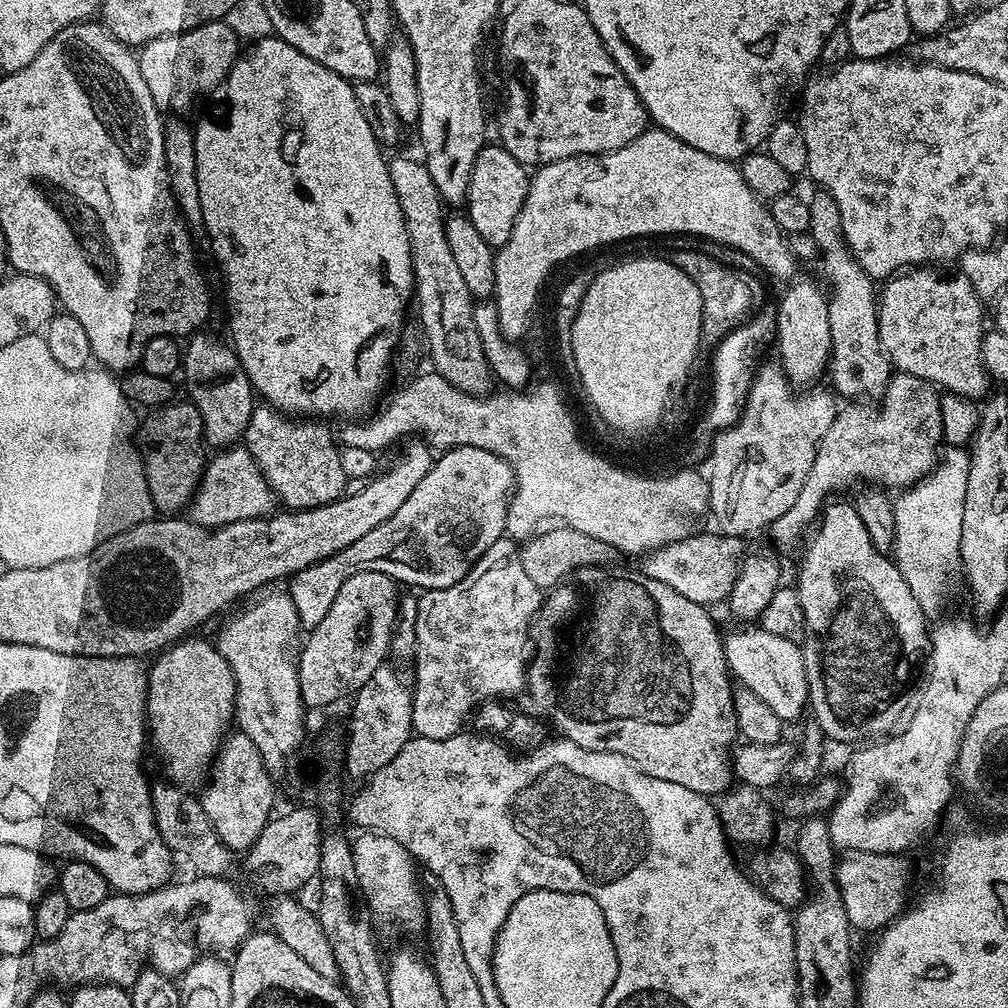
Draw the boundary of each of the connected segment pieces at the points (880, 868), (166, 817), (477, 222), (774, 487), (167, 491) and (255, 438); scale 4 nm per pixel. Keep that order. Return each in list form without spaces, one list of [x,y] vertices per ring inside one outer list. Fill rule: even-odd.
[[[844,852],[836,861],[836,881],[838,882],[838,890],[842,894],[842,906],[846,906],[846,918],[849,925],[853,929],[865,928],[866,931],[875,933],[877,930],[889,924],[891,920],[896,919],[901,912],[904,911],[908,900],[908,864],[904,861],[905,857],[900,854],[893,854],[891,852]]]
[[[163,782],[164,784],[156,784],[153,783],[151,785],[152,789],[152,809],[154,810],[154,822],[158,826],[158,834],[162,834],[162,842],[166,842],[166,846],[171,850],[173,857],[185,860],[186,863],[189,864],[193,869],[191,870],[193,873],[199,874],[201,876],[222,876],[227,877],[229,875],[228,871],[232,868],[232,860],[234,860],[234,853],[229,850],[227,846],[222,842],[222,838],[218,838],[218,834],[214,830],[214,826],[210,822],[210,818],[206,818],[206,810],[200,805],[199,799],[194,795],[191,796],[191,791],[185,790],[181,785],[173,784],[171,782]]]
[[[489,143],[478,154],[470,174],[466,214],[470,222],[474,222],[474,230],[486,238],[493,250],[499,250],[510,238],[510,230],[514,230],[514,222],[518,222],[522,202],[526,202],[529,179],[529,169],[519,164],[515,156],[511,156],[499,143]]]
[[[768,363],[759,365],[740,421],[712,439],[712,457],[706,468],[707,511],[726,536],[744,538],[747,532],[771,529],[773,522],[794,506],[814,464],[814,454],[838,411],[837,397],[827,387],[800,390],[795,396],[784,369],[779,363]]]
[[[173,402],[151,409],[143,417],[138,428],[138,447],[144,463],[146,482],[150,486],[150,498],[156,512],[160,514],[180,514],[192,503],[206,463],[204,423],[202,414],[191,402]]]
[[[267,402],[257,403],[253,407],[242,440],[272,487],[273,497],[279,503],[281,500],[285,509],[326,506],[344,495],[349,478],[342,470],[340,448],[334,439],[334,432],[324,424],[327,423],[316,418],[293,418],[277,412]]]

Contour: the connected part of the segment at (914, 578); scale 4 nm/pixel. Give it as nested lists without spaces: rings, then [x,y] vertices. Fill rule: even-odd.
[[[960,446],[945,447],[931,474],[901,491],[893,501],[895,532],[890,556],[928,618],[941,610],[950,584],[950,570],[960,554],[968,474],[968,452]]]

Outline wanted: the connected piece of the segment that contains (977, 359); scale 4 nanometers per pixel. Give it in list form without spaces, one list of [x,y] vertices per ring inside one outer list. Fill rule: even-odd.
[[[932,266],[913,267],[891,277],[878,292],[879,340],[889,363],[899,372],[922,378],[943,391],[958,393],[969,400],[983,399],[989,393],[990,377],[981,358],[981,342],[986,326],[982,316],[985,305],[965,276],[943,276]]]

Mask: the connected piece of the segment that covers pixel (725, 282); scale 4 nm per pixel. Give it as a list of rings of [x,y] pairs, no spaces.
[[[695,247],[676,248],[672,253],[667,253],[666,258],[671,264],[678,266],[678,270],[682,270],[682,274],[686,274],[690,282],[694,282],[694,286],[698,286],[704,311],[704,330],[700,333],[700,343],[705,349],[715,349],[730,328],[738,327],[752,315],[757,303],[756,288],[752,285],[755,284],[753,277],[722,262],[714,262],[714,258],[702,254]]]

